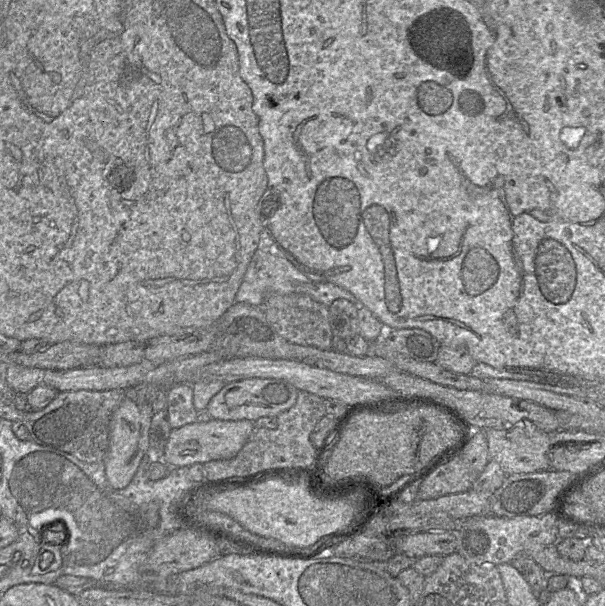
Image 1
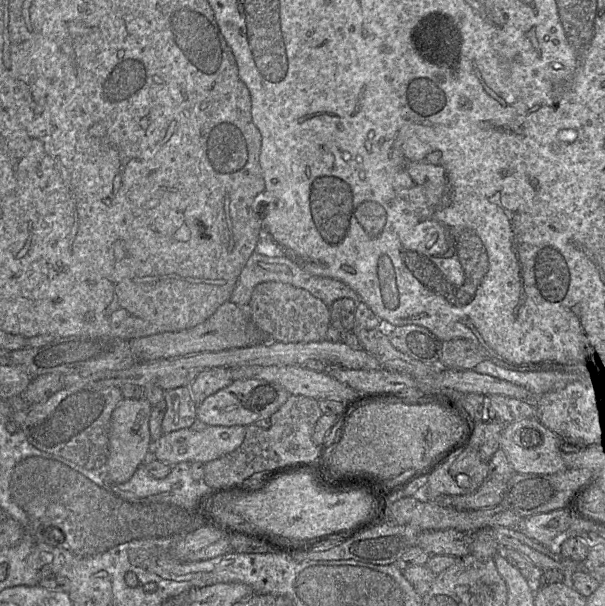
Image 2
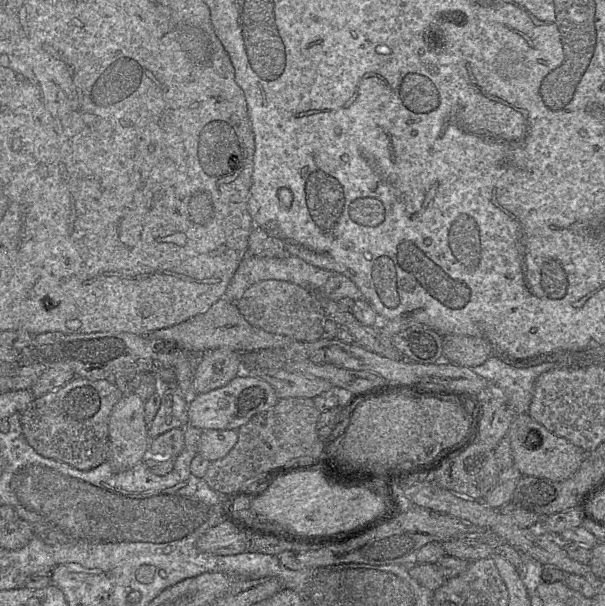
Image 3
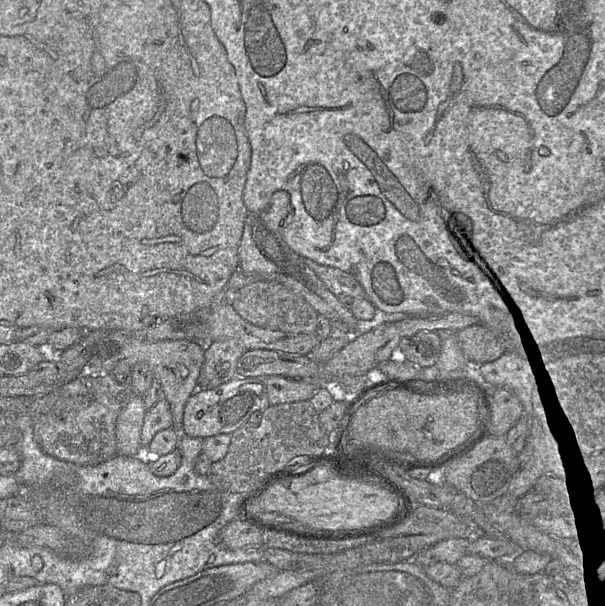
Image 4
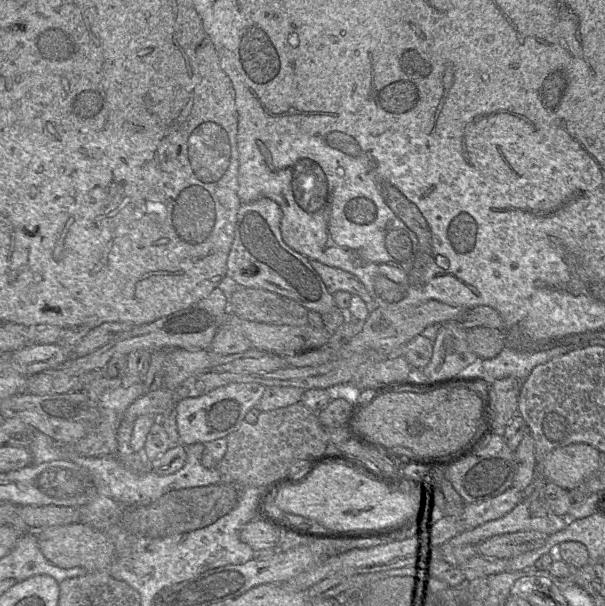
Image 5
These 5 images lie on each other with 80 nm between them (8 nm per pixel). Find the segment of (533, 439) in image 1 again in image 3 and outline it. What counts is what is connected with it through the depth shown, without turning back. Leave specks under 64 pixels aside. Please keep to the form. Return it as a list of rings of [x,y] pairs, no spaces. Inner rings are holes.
[[[528,414],[516,415],[506,433],[513,464],[522,476],[563,481],[571,477],[580,467],[588,453],[569,440],[556,436]]]

